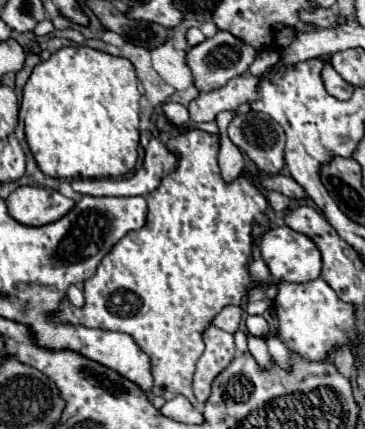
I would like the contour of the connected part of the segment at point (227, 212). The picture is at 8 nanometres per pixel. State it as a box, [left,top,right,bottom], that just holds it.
[51,128,279,408]

